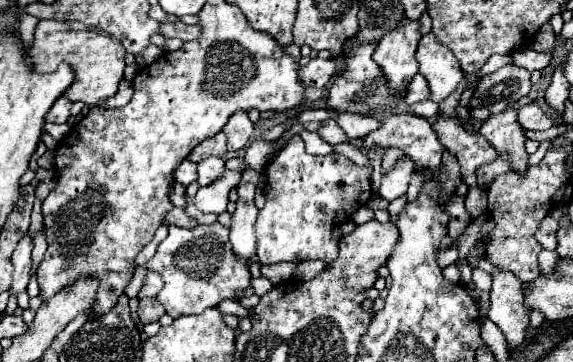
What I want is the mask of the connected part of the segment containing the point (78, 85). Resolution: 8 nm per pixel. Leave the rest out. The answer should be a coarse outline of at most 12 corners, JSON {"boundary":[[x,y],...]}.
{"boundary":[[41,20],[35,72],[69,64],[65,98],[95,106],[117,92],[125,48],[75,22]]}

